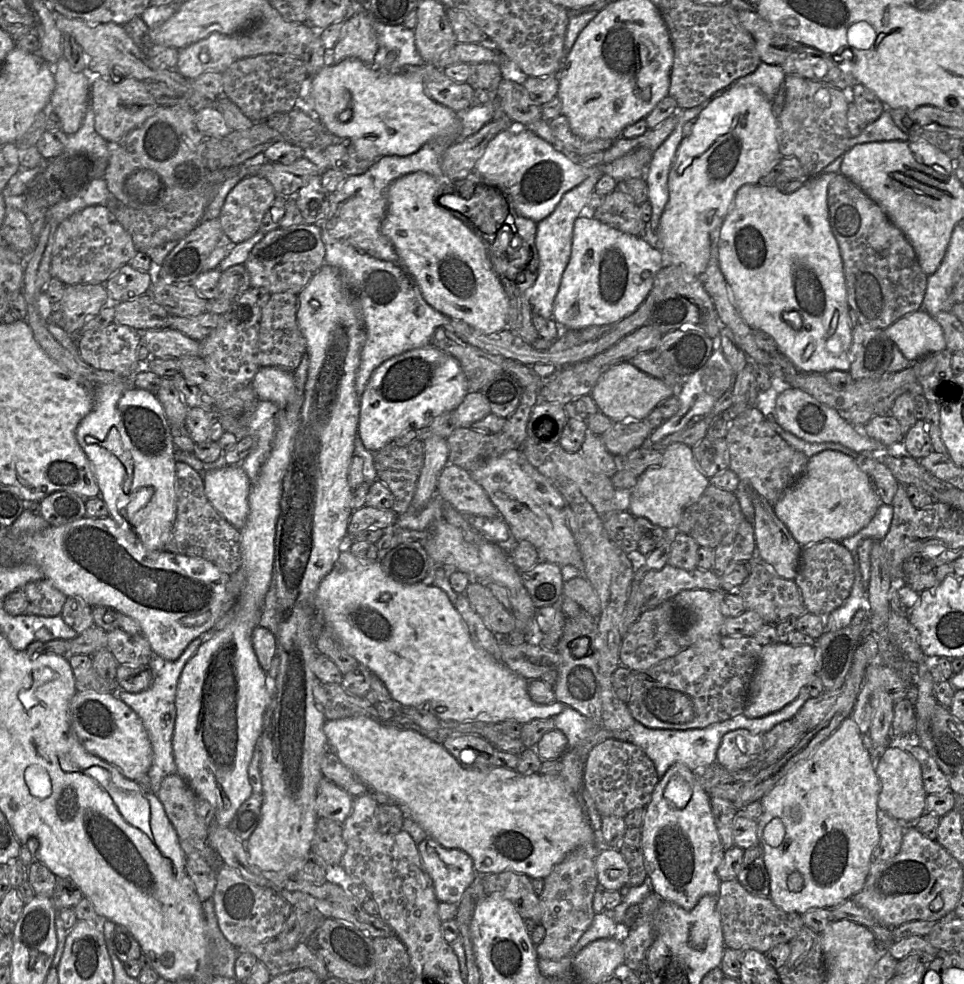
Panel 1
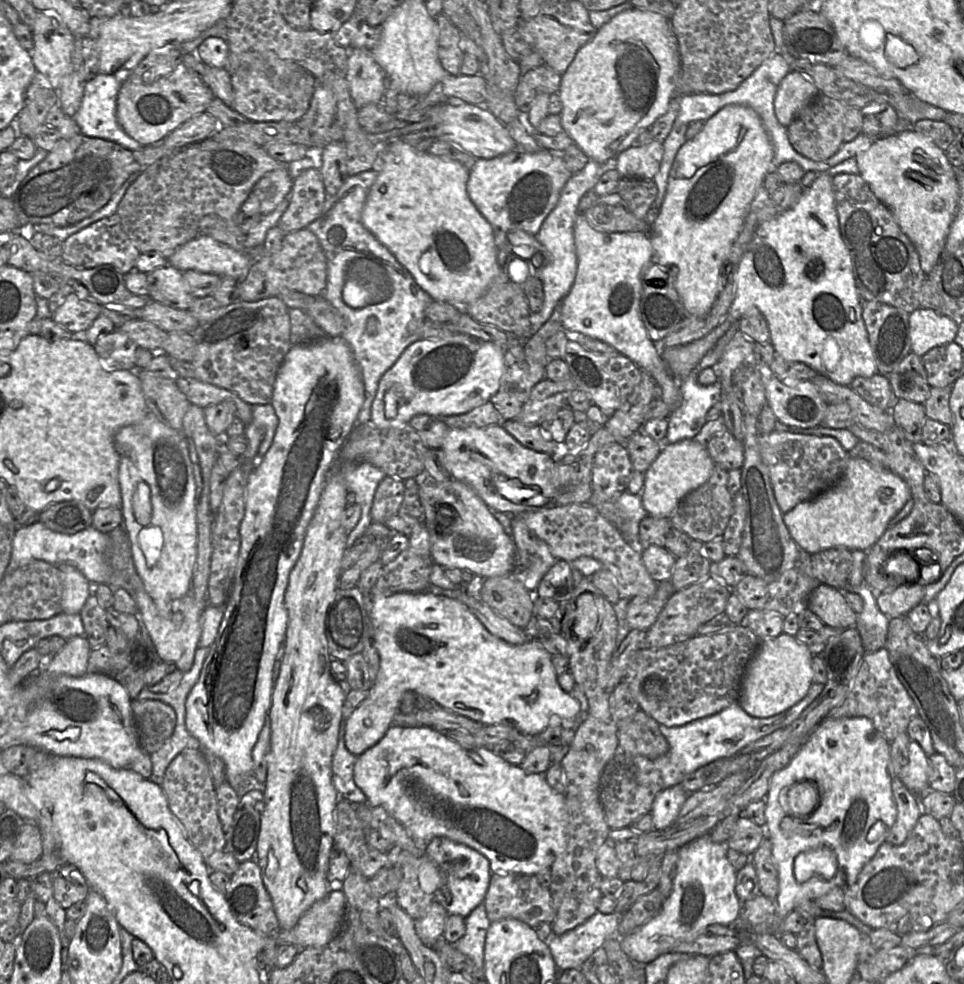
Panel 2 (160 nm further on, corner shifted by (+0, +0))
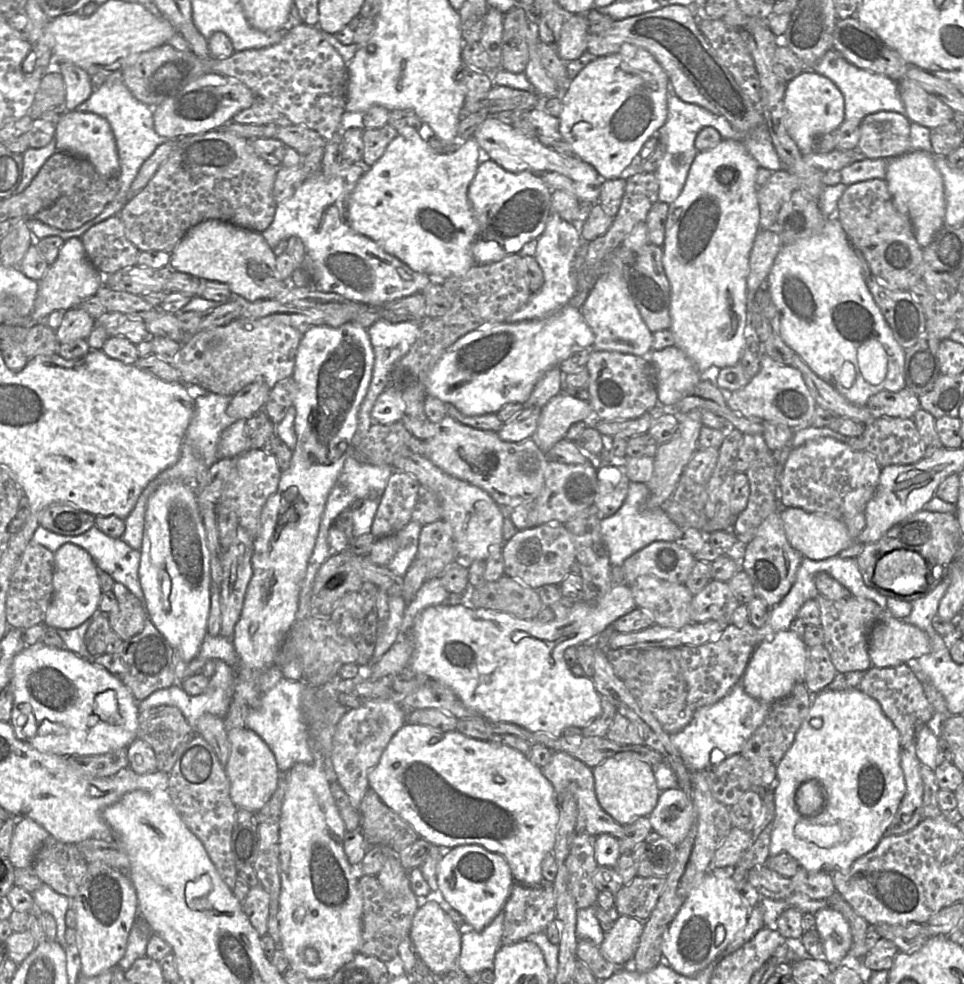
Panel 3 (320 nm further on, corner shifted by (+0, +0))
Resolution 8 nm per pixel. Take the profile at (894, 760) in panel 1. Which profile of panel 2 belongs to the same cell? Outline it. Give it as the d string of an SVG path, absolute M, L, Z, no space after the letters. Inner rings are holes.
M911 740L908 750L909 761L901 771L900 780L916 796L923 796L930 790L932 766L919 743Z

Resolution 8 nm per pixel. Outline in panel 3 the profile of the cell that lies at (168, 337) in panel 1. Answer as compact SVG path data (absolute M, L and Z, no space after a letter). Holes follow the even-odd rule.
M105 313L96 320L96 324L103 326L110 337L124 337L135 345L150 337L143 319L123 313Z

